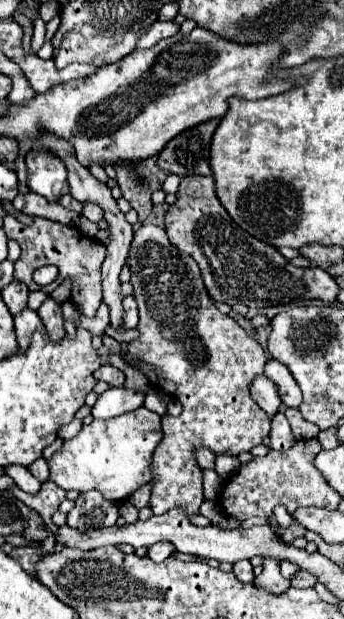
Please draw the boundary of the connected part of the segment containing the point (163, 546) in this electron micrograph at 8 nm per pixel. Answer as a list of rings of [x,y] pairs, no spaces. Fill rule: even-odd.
[[[156,543],[156,545],[148,547],[148,557],[152,557],[152,561],[156,561],[156,563],[168,559],[172,553],[174,553],[172,543]]]

